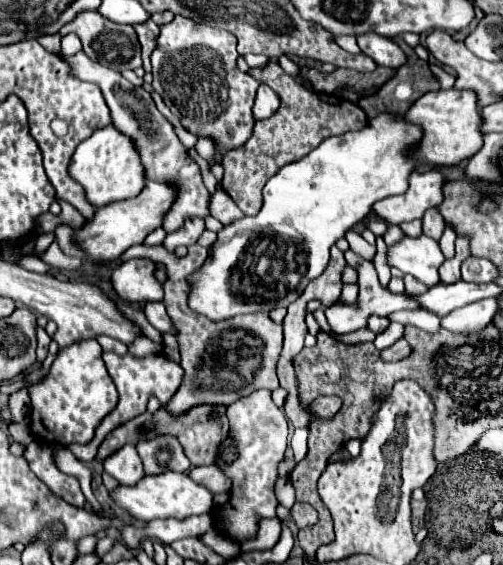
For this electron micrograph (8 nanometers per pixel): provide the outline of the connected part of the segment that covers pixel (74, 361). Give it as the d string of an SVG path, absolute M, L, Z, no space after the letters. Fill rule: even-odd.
M88 339L86 343L72 343L58 351L48 375L28 387L30 395L30 431L34 441L42 445L72 445L90 443L96 427L116 407L118 391L102 363L102 349L98 341Z

